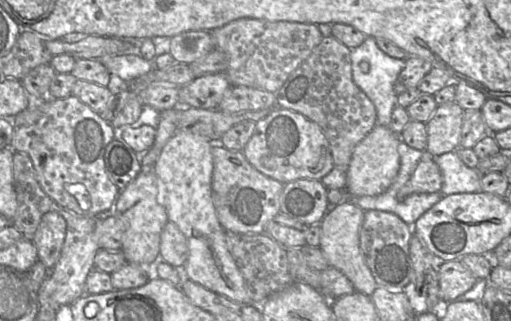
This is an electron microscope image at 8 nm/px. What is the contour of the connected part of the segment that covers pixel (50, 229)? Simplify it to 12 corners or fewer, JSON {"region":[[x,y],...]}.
{"region":[[45,213],[32,237],[48,270],[58,261],[66,222]]}

